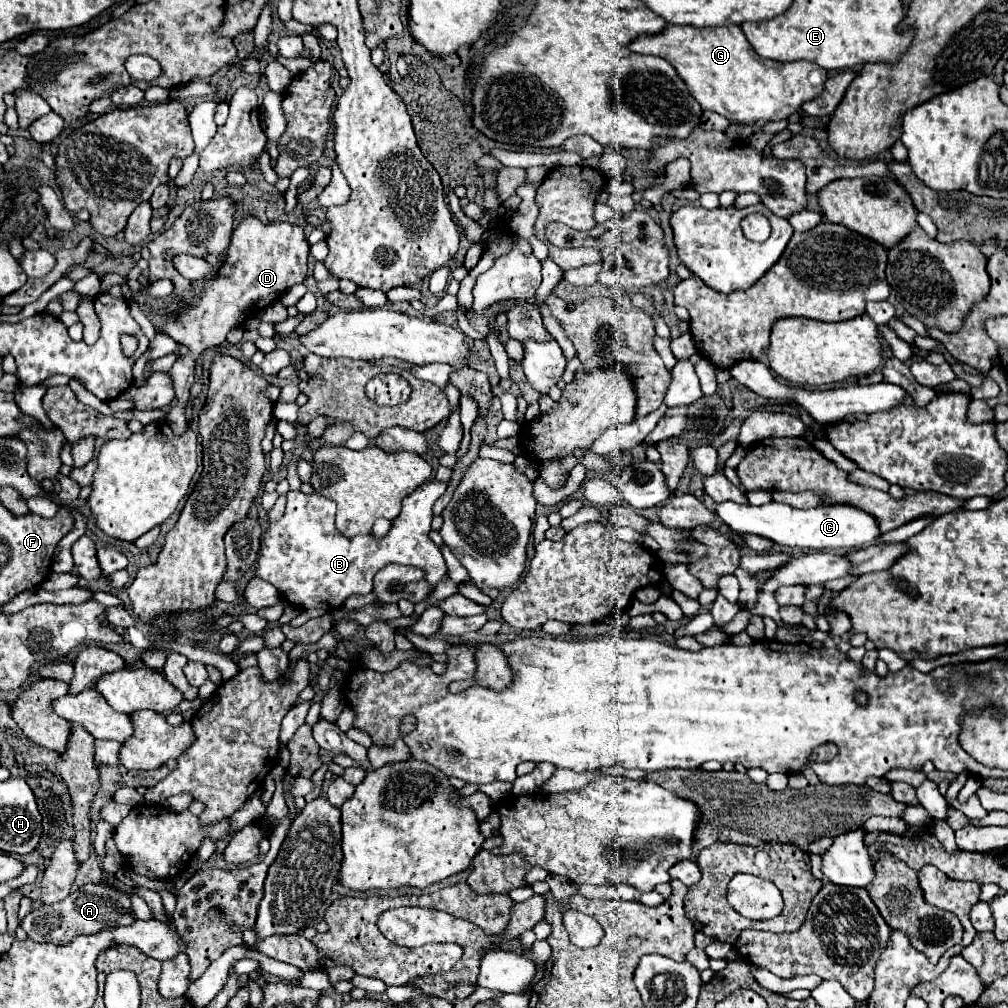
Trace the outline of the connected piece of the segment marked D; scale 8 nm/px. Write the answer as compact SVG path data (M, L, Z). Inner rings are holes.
M244 216L234 228L232 246L226 254L226 264L220 266L216 278L208 280L200 298L188 300L190 306L172 312L162 326L162 330L176 342L188 346L186 358L178 358L170 368L176 398L188 402L190 386L194 384L194 364L204 348L220 346L226 342L226 334L232 328L244 324L248 316L260 314L272 302L276 302L290 286L302 284L308 276L308 240L300 226L282 224L262 224L256 216Z

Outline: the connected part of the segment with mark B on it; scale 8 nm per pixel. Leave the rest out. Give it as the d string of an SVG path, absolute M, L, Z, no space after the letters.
M432 480L406 496L402 512L392 522L388 536L380 540L372 534L360 534L354 538L342 536L335 524L334 501L320 494L306 496L302 492L288 492L286 514L282 520L272 522L264 532L264 548L254 576L274 584L282 598L298 608L318 608L318 604L340 608L348 596L368 594L374 574L390 562L412 564L424 570L430 586L436 586L446 578L446 564L440 548L428 534L432 530L432 506L444 490L446 484Z

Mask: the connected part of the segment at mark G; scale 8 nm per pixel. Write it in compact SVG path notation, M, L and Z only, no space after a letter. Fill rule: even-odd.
M670 26L660 34L636 38L630 50L668 60L704 110L726 116L734 124L788 120L794 112L802 112L804 102L818 98L828 80L828 72L814 62L774 62L756 56L740 26Z

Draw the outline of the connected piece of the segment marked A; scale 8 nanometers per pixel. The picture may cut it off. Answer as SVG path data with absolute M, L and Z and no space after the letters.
M86 884L74 888L64 900L56 904L44 904L32 910L24 920L22 928L36 942L52 942L52 944L70 944L74 936L92 936L94 932L102 932L104 928L118 928L136 922L132 916L130 894L118 890L108 884Z

